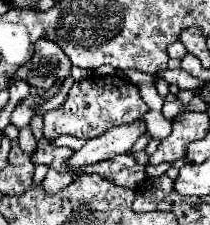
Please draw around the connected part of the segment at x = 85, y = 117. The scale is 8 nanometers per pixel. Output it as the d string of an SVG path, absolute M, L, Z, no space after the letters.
M94 75L84 81L76 81L68 91L66 101L44 115L44 137L48 141L54 141L58 135L92 139L106 133L114 125L134 123L136 119L142 119L144 113L146 113L146 103L138 95L138 87L134 83L118 75L110 75L104 79Z

